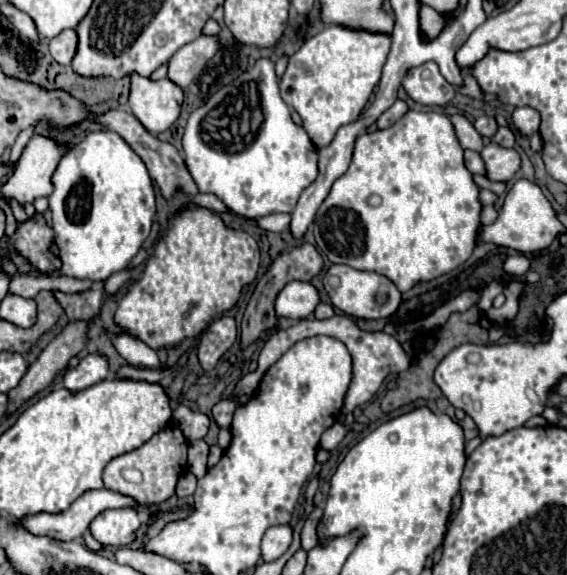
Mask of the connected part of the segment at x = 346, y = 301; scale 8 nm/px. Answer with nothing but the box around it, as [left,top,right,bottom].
[324,264,400,320]

